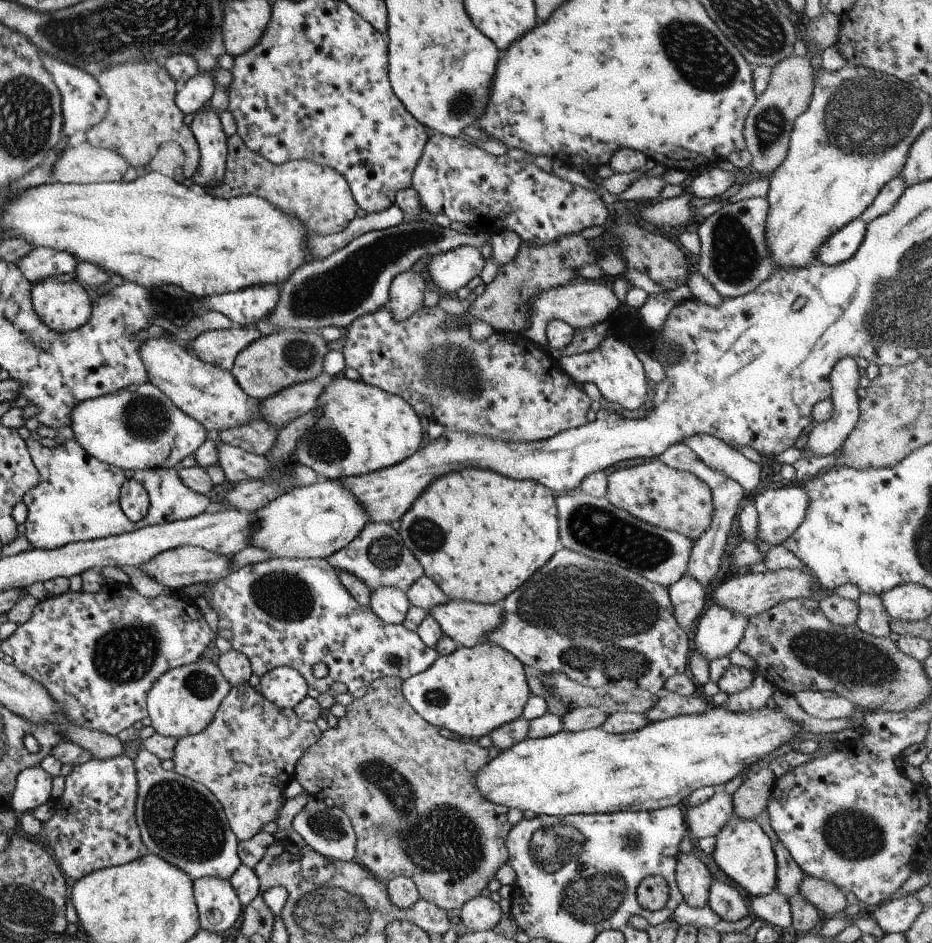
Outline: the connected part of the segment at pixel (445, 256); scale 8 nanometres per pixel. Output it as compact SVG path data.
M469 245L458 246L450 251L432 255L430 262L426 263L427 276L429 276L431 281L437 286L438 292L445 296L446 292L453 294L458 288L465 286L471 278L475 278L475 276L479 275L484 262L485 260L478 248Z

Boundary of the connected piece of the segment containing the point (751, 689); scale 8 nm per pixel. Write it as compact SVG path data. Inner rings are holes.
M753 675L747 688L727 695L724 707L733 712L747 712L765 706L767 698L773 694L775 688L763 675Z

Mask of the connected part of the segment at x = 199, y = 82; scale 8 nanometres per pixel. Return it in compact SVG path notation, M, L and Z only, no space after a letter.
M197 73L175 89L174 103L185 115L201 109L211 98L216 84L206 73Z

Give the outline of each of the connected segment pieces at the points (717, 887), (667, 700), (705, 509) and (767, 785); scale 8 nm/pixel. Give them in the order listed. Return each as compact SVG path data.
M711 882L707 906L725 922L733 922L747 915L739 892L723 882Z
M661 691L655 704L642 714L649 721L660 721L677 715L699 714L709 705L711 704L697 696L679 696L669 691Z
M658 458L649 463L615 470L606 479L605 498L614 507L656 527L684 534L692 540L692 544L711 522L714 508L707 484L689 471L673 470Z
M763 763L756 774L746 774L746 779L731 795L733 814L743 820L754 820L766 808L774 781L774 775Z

